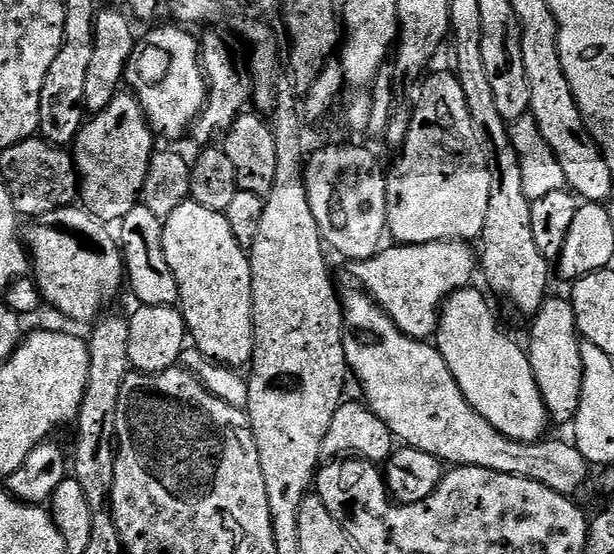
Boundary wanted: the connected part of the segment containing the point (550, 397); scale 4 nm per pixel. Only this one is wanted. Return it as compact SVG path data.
M547 297L538 315L529 323L528 353L532 376L540 388L549 421L573 423L580 408L580 388L584 382L584 360L580 360L580 335L572 304L565 297Z

